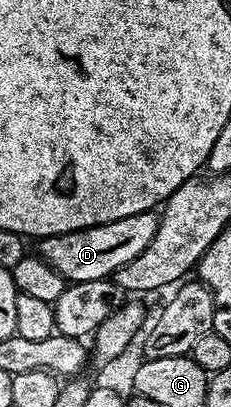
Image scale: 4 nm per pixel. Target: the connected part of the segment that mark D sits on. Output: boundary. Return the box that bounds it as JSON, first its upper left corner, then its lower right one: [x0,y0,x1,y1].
[39,211,159,284]

